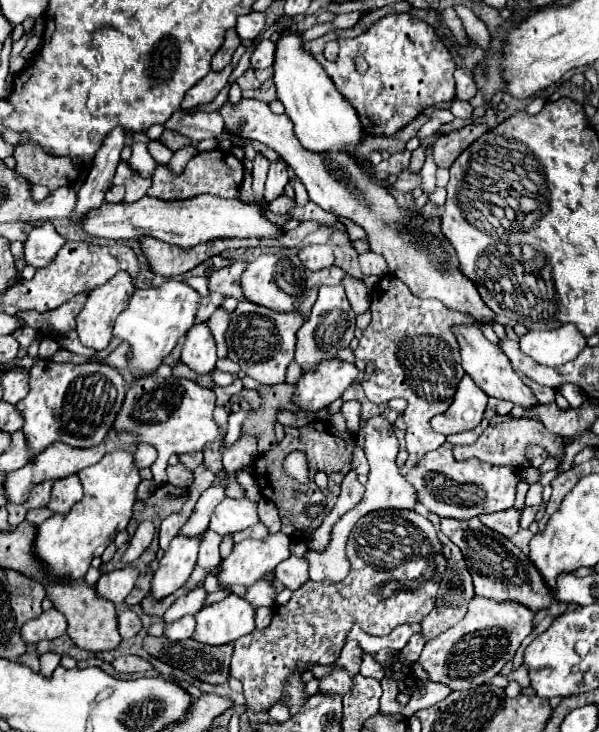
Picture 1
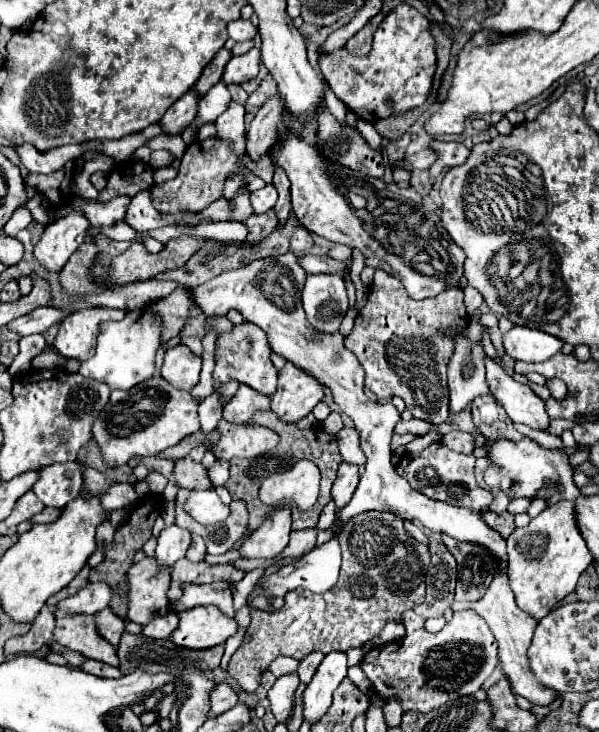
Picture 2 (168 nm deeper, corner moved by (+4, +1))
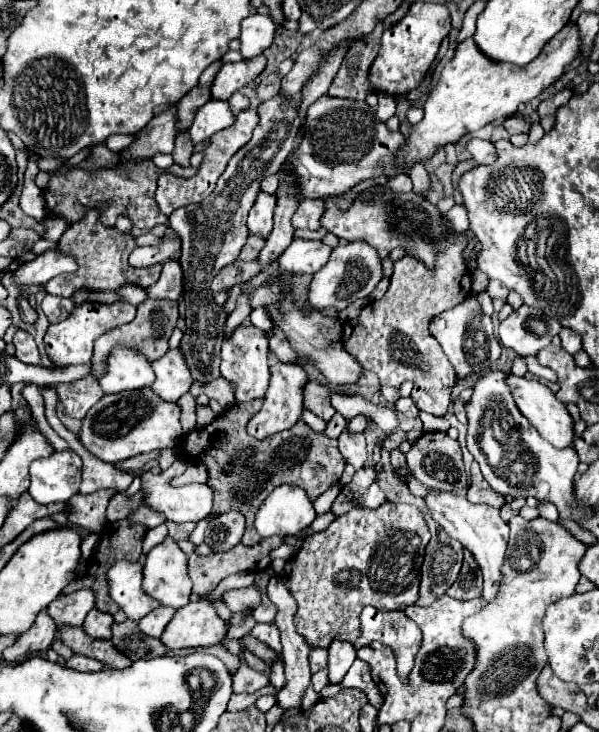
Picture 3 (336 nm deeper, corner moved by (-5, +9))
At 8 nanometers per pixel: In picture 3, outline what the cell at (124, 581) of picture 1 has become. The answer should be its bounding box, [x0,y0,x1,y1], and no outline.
[47,590,93,630]

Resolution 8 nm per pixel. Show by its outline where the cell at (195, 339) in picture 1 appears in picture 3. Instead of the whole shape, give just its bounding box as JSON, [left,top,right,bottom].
[151,350,193,402]

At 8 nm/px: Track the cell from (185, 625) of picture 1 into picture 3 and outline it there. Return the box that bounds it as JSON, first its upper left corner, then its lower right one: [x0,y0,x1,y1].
[139,606,175,638]

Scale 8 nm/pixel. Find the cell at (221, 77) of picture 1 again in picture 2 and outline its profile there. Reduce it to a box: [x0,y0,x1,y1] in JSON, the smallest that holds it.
[160,88,200,134]

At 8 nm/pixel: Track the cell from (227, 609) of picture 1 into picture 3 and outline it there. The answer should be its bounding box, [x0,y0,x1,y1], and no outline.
[161,598,227,650]

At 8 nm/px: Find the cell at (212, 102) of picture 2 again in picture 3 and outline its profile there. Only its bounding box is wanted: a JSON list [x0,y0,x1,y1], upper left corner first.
[189,100,237,142]

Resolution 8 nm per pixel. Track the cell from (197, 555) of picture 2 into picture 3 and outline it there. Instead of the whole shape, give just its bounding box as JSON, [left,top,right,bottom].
[167,522,195,540]

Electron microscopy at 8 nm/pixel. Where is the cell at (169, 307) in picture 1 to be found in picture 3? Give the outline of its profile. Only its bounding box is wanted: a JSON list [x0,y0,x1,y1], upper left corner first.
[99,346,153,394]

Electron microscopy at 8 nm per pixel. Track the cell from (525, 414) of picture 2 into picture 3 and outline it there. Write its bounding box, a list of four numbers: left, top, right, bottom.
[507,374,575,448]

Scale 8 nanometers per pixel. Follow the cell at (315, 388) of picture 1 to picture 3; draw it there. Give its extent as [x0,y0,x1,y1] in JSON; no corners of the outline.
[247,362,307,440]

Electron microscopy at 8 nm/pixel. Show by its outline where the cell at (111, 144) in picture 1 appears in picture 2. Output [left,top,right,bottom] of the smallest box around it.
[34,210,90,270]

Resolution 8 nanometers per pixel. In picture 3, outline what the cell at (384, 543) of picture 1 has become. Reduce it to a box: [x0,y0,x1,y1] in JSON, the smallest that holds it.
[283,502,431,648]

